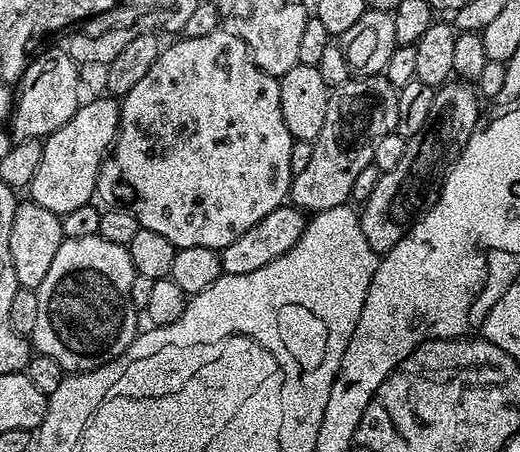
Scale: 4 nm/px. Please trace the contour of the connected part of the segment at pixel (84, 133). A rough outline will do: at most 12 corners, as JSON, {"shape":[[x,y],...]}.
{"shape":[[112,97],[43,142],[27,190],[58,216],[90,205],[117,136]]}

